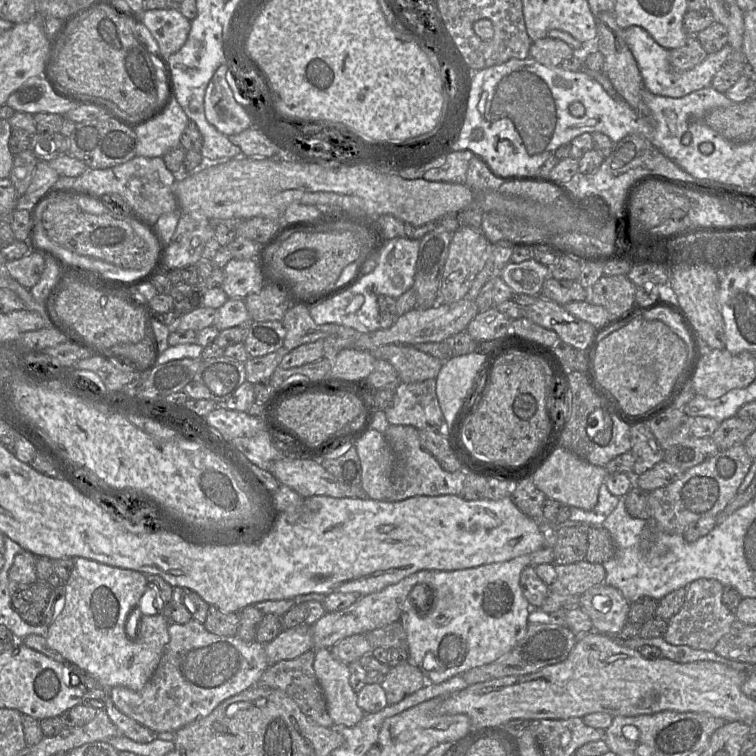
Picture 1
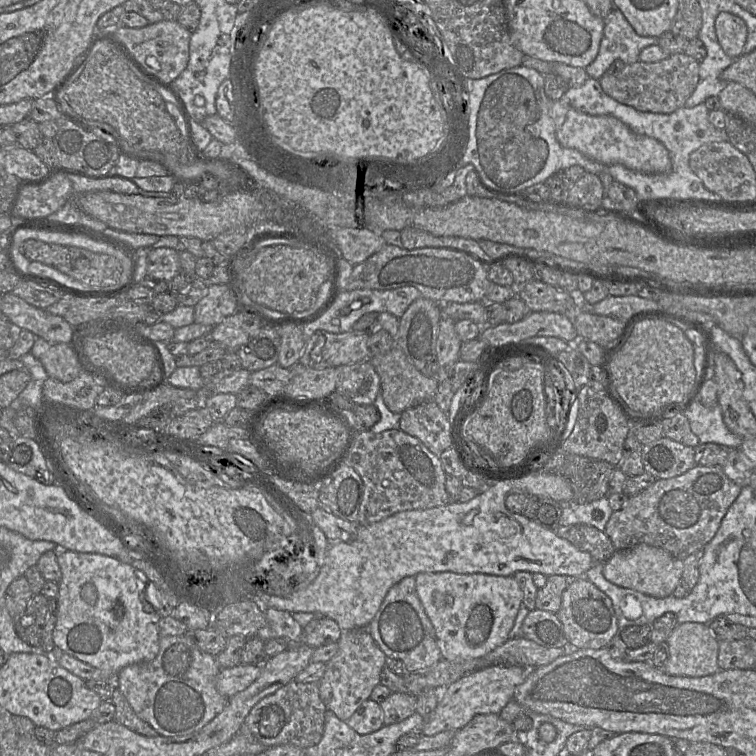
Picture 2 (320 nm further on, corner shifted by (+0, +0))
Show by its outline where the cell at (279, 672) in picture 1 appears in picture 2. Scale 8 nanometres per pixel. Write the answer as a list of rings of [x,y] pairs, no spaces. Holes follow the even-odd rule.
[[[292,680],[260,700],[245,718],[238,733],[252,736],[265,746],[294,745],[307,749],[318,744],[324,733],[326,706],[320,698],[319,683]]]

